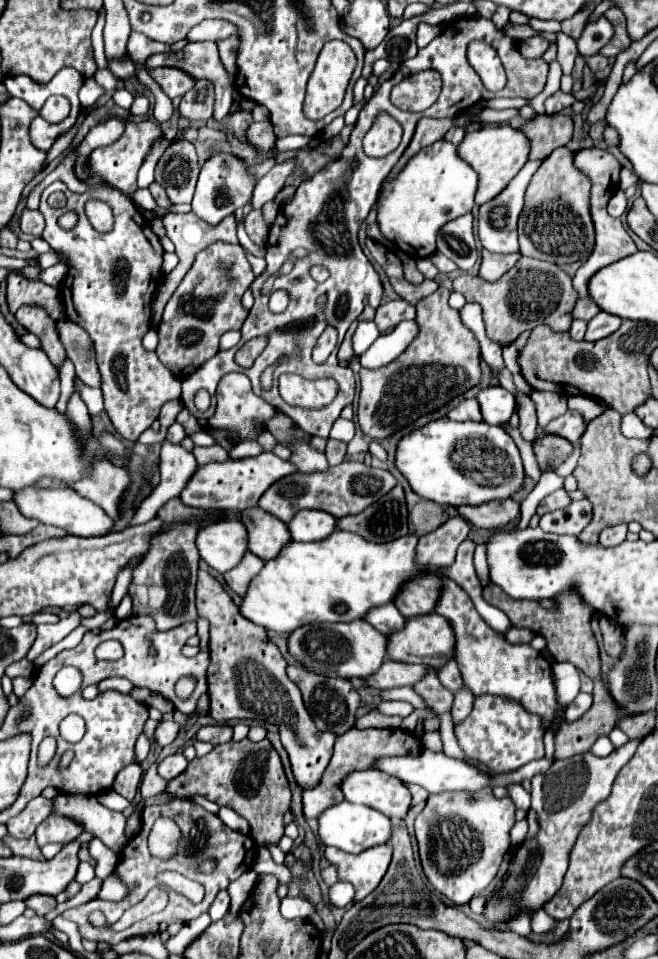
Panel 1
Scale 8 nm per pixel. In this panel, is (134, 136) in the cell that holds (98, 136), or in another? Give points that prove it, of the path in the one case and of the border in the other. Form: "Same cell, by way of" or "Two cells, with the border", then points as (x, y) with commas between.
Two cells, with the border (88, 158), (96, 148), (112, 145), (120, 139), (121, 135), (125, 132), (125, 120)

